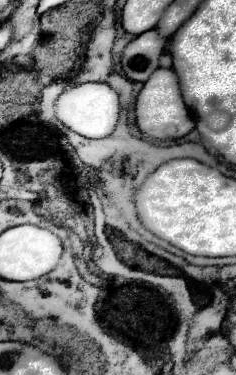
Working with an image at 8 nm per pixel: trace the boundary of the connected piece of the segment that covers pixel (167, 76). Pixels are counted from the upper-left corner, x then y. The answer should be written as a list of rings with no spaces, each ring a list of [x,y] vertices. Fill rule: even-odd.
[[[157,68],[157,72],[149,76],[149,80],[143,84],[143,90],[137,96],[135,116],[137,116],[139,130],[145,136],[151,136],[157,140],[177,140],[195,128],[195,120],[181,98],[179,78],[173,68]]]

